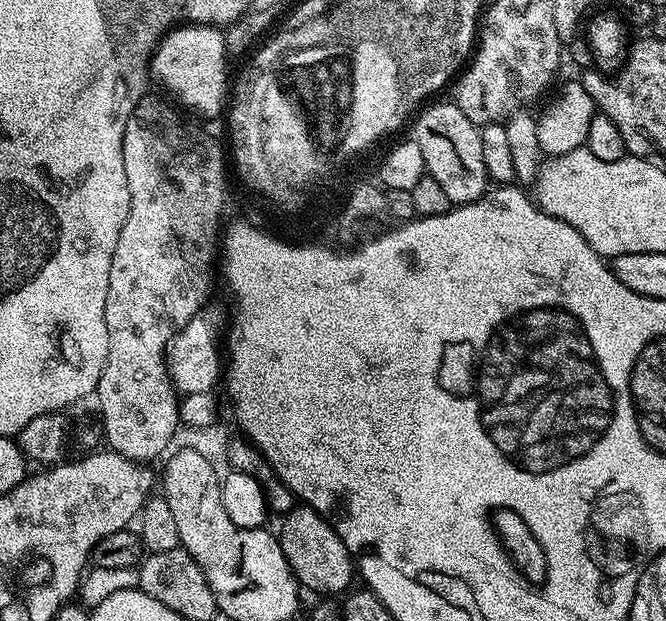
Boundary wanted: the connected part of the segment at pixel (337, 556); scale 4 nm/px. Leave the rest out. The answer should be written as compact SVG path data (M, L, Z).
M307 506L293 508L283 520L284 525L278 531L278 539L297 581L307 591L309 588L312 592L347 593L354 584L354 561L331 524L323 516L319 516L314 508Z

